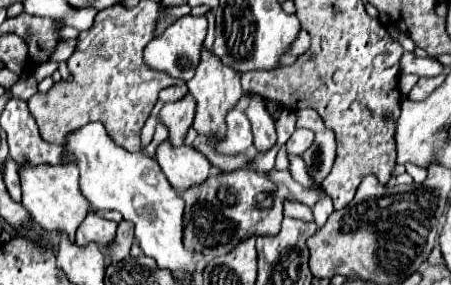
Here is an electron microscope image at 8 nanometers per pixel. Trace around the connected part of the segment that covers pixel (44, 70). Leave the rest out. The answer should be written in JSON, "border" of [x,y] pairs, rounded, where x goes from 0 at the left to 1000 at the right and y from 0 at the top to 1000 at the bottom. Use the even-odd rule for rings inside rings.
{"border":[[[106,214],[106,221],[89,228],[89,235],[80,235],[80,249],[75,249],[75,277],[80,277],[80,284],[93,284],[98,270],[111,270],[124,242],[129,242],[129,221]]]}

